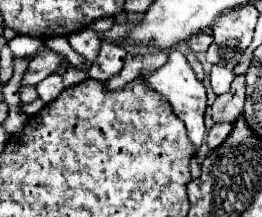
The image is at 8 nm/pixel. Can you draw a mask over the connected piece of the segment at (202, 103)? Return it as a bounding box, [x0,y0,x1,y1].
[144,50,207,148]

